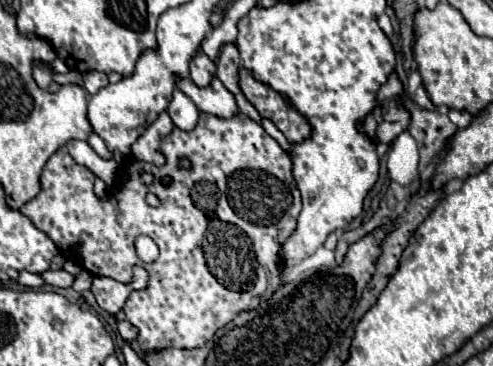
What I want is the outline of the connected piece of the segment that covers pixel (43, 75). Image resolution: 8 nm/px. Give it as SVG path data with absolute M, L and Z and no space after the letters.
M34 66L32 74L34 74L36 84L38 84L42 90L46 90L46 88L48 88L48 84L52 82L52 74L50 74L50 72L46 72L46 70L42 70L42 68L38 68L38 66Z

